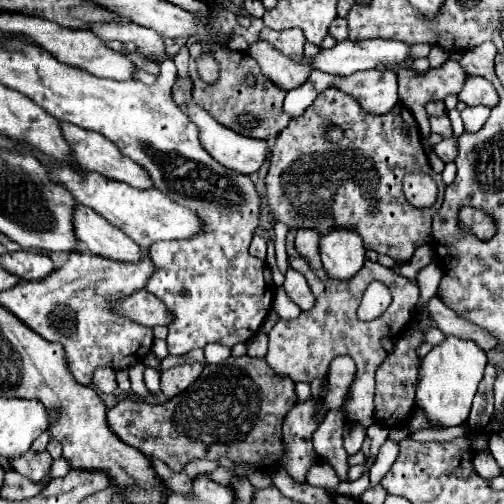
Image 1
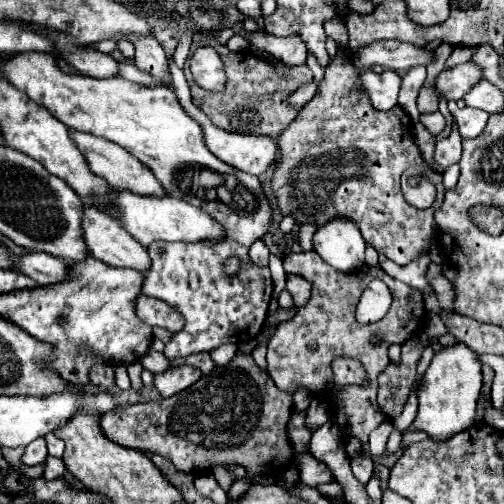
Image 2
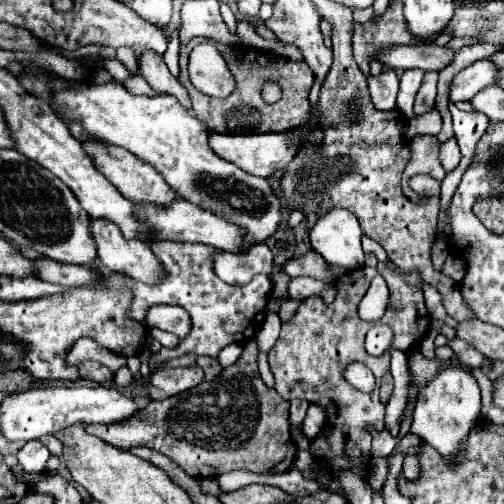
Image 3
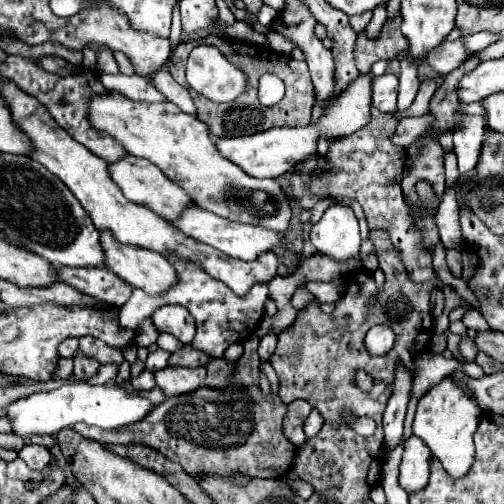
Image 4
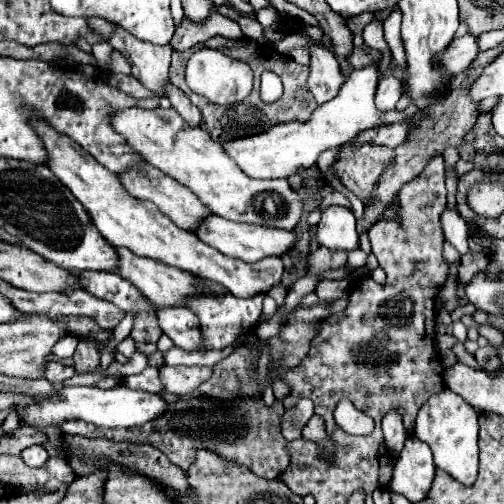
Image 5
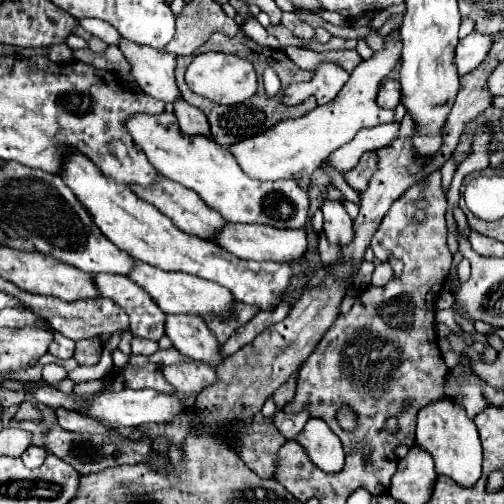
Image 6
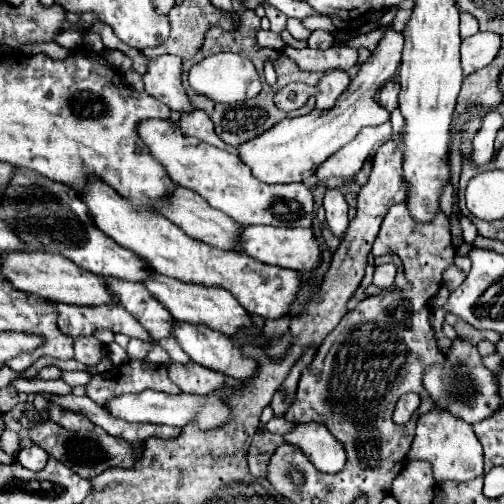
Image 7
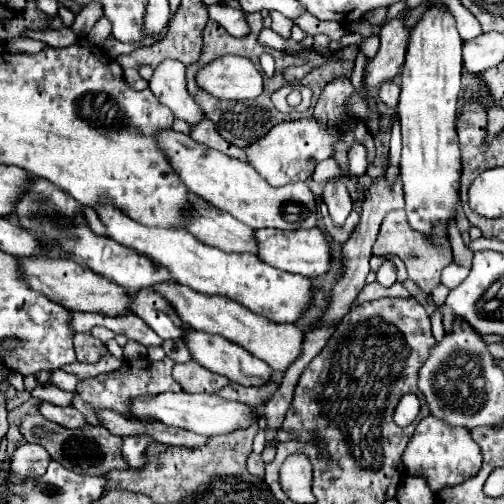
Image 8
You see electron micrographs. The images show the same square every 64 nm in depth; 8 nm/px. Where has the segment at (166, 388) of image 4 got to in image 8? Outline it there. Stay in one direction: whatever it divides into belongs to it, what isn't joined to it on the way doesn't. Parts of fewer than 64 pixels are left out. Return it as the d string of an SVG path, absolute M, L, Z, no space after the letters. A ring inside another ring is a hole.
M190 360L186 364L174 364L172 378L182 386L184 392L206 392L206 394L212 394L212 392L224 388L226 384L230 384L228 378L206 370L204 366L196 364L194 360Z

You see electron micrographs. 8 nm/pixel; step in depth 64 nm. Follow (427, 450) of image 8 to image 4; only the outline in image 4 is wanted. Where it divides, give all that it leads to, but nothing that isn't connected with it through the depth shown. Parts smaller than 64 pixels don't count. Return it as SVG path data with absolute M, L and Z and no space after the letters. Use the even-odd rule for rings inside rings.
M444 376L444 380L440 380L420 398L416 418L412 424L412 432L414 436L424 440L424 444L442 462L444 470L450 476L460 478L472 466L472 456L474 456L472 434L476 432L476 426L482 414L484 412L482 408L478 408L476 400L468 396L468 392L464 392L464 384L462 382L458 384L452 376Z

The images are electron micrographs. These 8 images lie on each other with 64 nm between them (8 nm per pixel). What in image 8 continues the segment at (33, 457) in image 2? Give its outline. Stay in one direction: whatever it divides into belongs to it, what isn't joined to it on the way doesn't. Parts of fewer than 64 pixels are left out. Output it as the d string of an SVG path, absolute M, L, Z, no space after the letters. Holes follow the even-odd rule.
M24 444L10 456L10 470L24 476L40 476L46 472L50 456L38 444Z

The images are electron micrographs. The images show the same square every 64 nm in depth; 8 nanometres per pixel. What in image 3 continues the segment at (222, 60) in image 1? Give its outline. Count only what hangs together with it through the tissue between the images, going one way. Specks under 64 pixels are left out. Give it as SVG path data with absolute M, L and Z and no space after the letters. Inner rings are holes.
M194 38L188 42L188 46L182 48L180 52L180 82L186 86L192 108L196 116L214 132L222 134L266 134L266 132L286 132L292 130L308 120L310 112L310 102L308 102L308 92L314 84L314 74L308 68L306 62L292 62L284 60L280 56L272 56L268 52L260 52L248 46L220 46L220 54L224 56L230 72L234 74L236 80L236 90L226 96L226 98L212 98L202 92L198 92L190 78L188 78L188 54L192 48L200 42L212 42L206 38ZM272 60L272 62L270 62ZM272 80L282 88L282 98L276 104L264 104L262 100L262 86Z

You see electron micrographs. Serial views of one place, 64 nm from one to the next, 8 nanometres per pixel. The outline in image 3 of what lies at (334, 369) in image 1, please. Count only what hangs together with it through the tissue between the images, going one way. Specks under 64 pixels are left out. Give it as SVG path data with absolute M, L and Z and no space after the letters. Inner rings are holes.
M360 362L348 364L348 366L342 370L342 376L344 376L354 388L358 388L358 390L362 390L362 392L372 392L372 390L374 390L374 376L372 376L372 372L370 372L364 364L360 364Z

